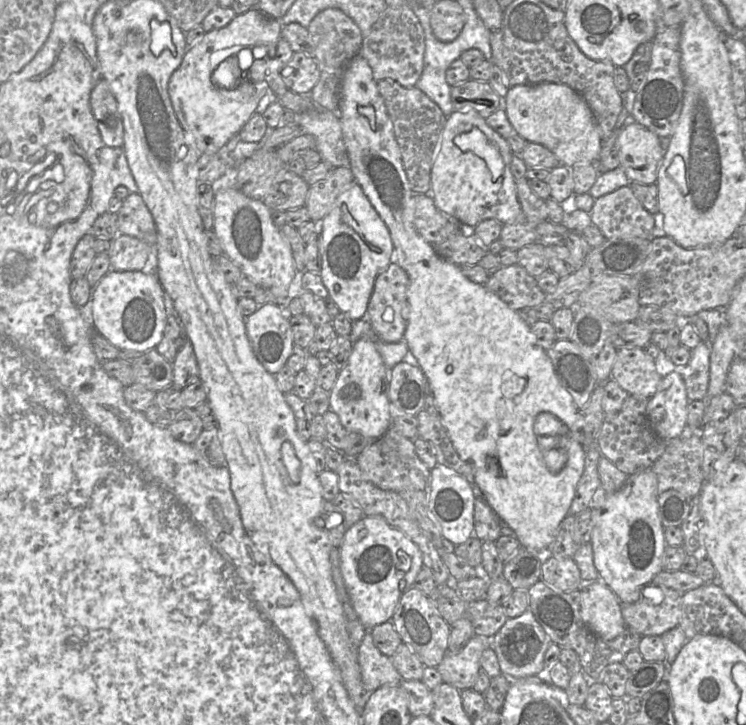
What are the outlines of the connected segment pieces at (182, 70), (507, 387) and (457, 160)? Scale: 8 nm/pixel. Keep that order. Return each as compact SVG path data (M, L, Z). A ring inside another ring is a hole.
M252 8L241 15L236 15L228 25L205 32L203 38L197 44L189 47L185 53L181 65L170 77L168 93L181 127L192 136L201 153L216 154L233 136L240 132L252 115L256 113L260 100L271 90L265 81L253 82L244 75L240 76L239 81L237 80L235 88L225 89L212 82L214 71L222 62L237 58L238 53L243 49L251 49L252 54L254 53L252 46L273 45L282 37L281 29L280 20L268 17L257 8Z
M360 53L344 67L340 84L340 105L337 112L340 119L344 144L350 160L350 169L353 173L355 182L360 185L366 197L389 229L394 245L393 262L396 262L401 268L403 268L409 277L409 285L407 289L408 320L404 333L404 341L407 343L409 350L416 358L418 366L422 369L425 377L430 382L436 406L439 414L441 415L442 425L445 427L447 434L460 458L471 464L473 468L474 482L482 491L484 499L499 519L505 522L515 532L515 536L521 547L534 552L545 553L547 547L554 539L556 531L562 520L569 514L572 501L576 495L580 477L582 476L584 470L586 451L574 438L574 431L577 431L578 414L574 400L570 393L559 382L546 350L538 343L537 338L530 330L530 326L519 316L519 314L515 310L511 309L496 294L488 290L485 285L475 283L464 276L460 266L441 258L436 253L433 245L425 241L416 231L414 225L414 192L412 191L403 166L401 151L394 135L393 124L387 113L384 100L378 91L377 81L373 77L372 69ZM543 412L549 412L555 415L568 428L567 434L555 435L556 444L552 448L563 449L568 455L566 465L558 473L553 473L547 468L543 459L543 450L539 447L538 438L534 432L535 418L538 414Z
M476 110L454 111L446 119L431 170L431 197L443 213L475 227L486 219L513 223L521 214L511 172L512 150Z

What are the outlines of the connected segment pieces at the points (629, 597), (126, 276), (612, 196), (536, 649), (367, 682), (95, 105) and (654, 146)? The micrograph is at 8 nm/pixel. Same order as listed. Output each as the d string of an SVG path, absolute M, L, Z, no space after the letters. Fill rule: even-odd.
M651 468L629 476L620 490L607 494L592 531L594 565L600 579L621 603L638 601L642 589L663 570L661 559L666 542L659 516L657 484L657 476Z
M110 270L92 289L90 322L93 330L120 351L155 349L164 337L166 293L155 272Z
M629 185L596 198L589 215L606 239L653 238L654 215L645 209Z
M531 609L515 618L508 618L491 638L490 647L496 652L501 672L511 680L524 679L546 673L544 655L551 644L550 637L535 619Z
M367 632L357 648L361 679L367 693L386 685L400 685L403 680L391 658L374 645L372 635Z
M100 79L91 91L90 107L103 142L109 147L123 147L123 120L106 80Z
M636 122L626 125L617 138L620 167L630 182L655 184L664 151L659 137Z

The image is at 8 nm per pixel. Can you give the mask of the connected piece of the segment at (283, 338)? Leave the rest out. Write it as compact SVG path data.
M267 303L259 305L257 311L246 318L245 326L256 358L270 374L276 375L286 365L294 346L289 320L282 315L280 306Z

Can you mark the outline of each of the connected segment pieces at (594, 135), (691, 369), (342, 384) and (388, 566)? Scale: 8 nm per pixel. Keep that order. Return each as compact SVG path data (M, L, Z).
M553 82L511 86L502 104L517 134L548 148L561 165L573 167L599 161L601 130L584 97L570 86Z
M702 341L691 349L689 363L679 369L690 401L706 400L710 379L710 341Z
M362 337L353 344L347 364L339 370L330 391L330 410L336 413L347 431L369 439L381 437L391 425L389 400L390 369L384 364L374 343Z
M379 515L364 516L349 528L340 546L341 573L352 607L367 629L390 621L402 595L424 567L418 546Z

